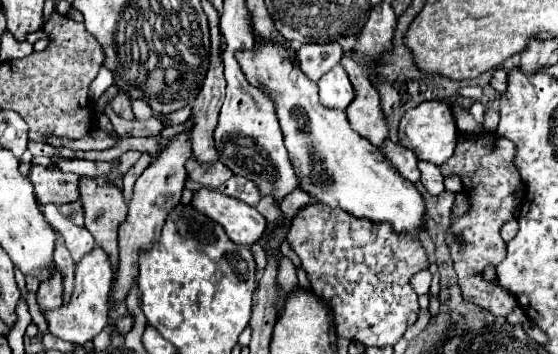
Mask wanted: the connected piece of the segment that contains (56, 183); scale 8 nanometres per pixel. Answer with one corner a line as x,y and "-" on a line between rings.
33,166
29,180
39,204
69,204
79,200
79,176
61,170

